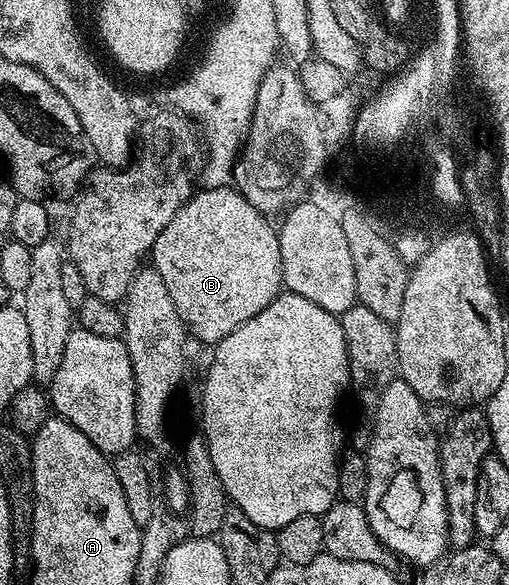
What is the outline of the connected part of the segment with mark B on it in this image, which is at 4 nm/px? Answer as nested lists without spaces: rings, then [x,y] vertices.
[[[224,187],[222,189],[200,188],[200,193],[188,196],[187,200],[173,215],[173,219],[161,231],[161,235],[157,235],[157,239],[153,243],[149,252],[149,261],[153,268],[161,275],[161,279],[165,279],[165,287],[169,287],[169,299],[173,299],[173,307],[177,307],[179,318],[183,320],[184,326],[199,341],[211,341],[217,343],[221,339],[225,339],[225,335],[232,333],[238,325],[245,323],[249,319],[253,319],[253,315],[257,315],[257,311],[261,311],[265,307],[269,307],[269,303],[274,297],[278,297],[284,288],[283,272],[281,271],[281,247],[279,246],[279,234],[276,226],[270,225],[268,218],[261,211],[257,211],[257,207],[253,207],[253,203],[249,203],[241,196],[239,190],[234,187]]]

